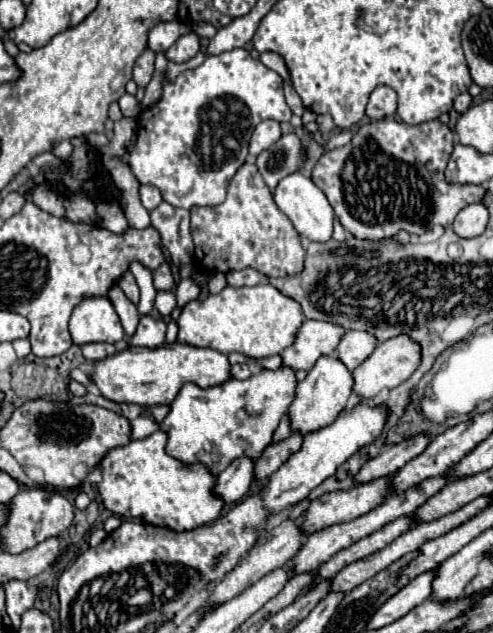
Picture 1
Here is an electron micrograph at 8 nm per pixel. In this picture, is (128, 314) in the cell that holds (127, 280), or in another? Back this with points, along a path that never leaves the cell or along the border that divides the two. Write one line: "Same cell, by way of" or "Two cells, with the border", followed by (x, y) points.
Two cells, with the border (117, 284), (125, 292), (125, 295), (133, 303), (137, 304)

